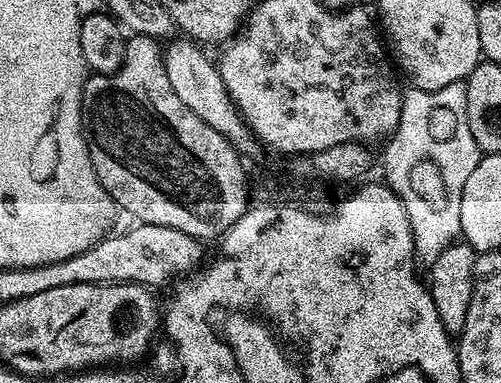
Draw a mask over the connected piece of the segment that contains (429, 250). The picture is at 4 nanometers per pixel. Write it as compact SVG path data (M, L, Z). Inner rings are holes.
M466 83L442 86L442 90L409 87L402 98L398 126L384 146L383 179L398 194L410 218L415 259L430 266L460 236L462 190L482 155L466 122Z

